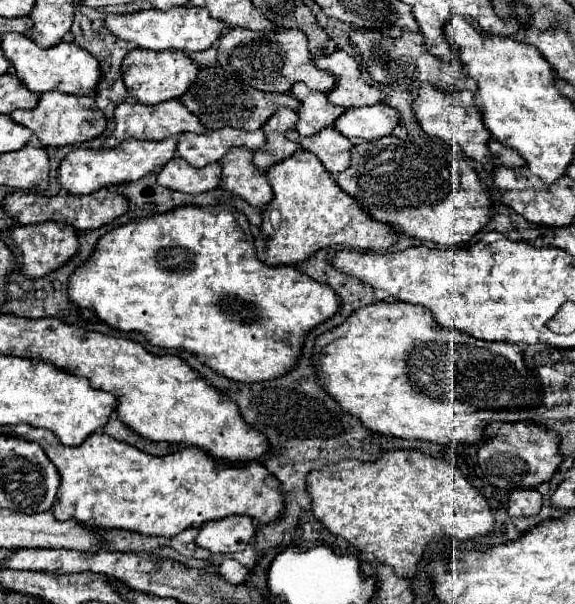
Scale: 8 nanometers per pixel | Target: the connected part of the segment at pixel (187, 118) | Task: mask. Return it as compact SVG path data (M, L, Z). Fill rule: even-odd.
M176 98L174 100L166 100L158 106L146 106L140 102L122 102L116 106L114 110L114 122L116 128L112 132L112 136L108 136L104 140L104 148L114 148L118 146L122 140L126 138L140 138L140 140L164 140L168 136L176 136L182 132L196 132L202 134L206 128L202 126L200 120L196 120L194 114L190 114Z

